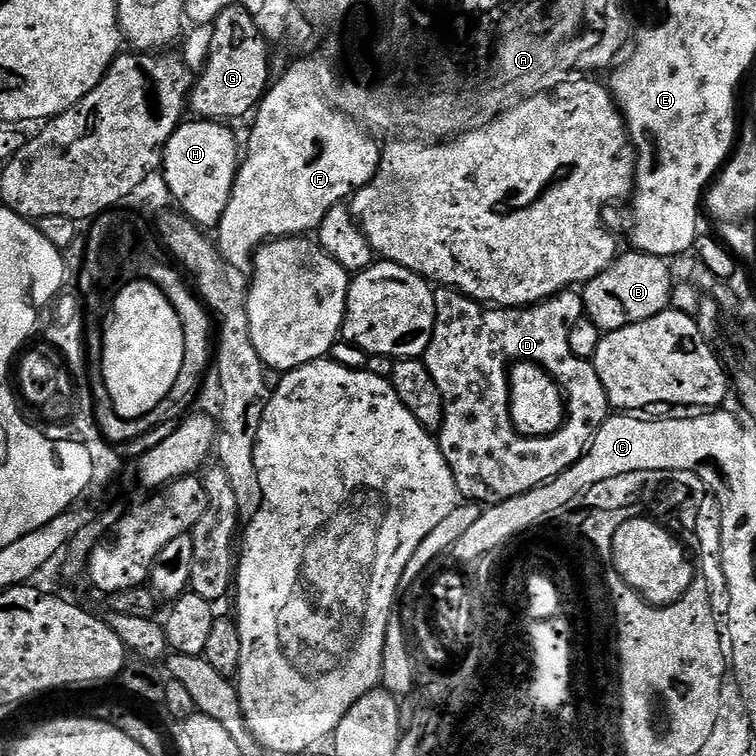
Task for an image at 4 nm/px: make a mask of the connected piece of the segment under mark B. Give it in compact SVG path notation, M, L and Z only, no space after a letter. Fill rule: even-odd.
M628 250L625 256L624 253L617 255L610 267L583 285L582 295L587 319L594 321L601 333L606 333L669 311L674 277L668 264L669 261L663 256L635 250Z

